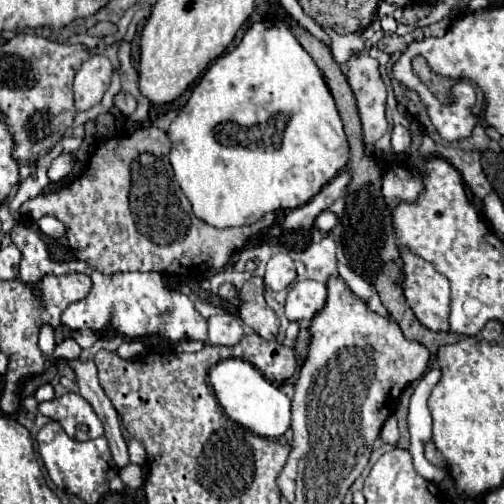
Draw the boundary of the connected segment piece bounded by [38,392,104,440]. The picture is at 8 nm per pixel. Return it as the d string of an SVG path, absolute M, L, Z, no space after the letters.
M66 392L60 398L40 402L38 410L50 420L56 420L74 440L94 440L104 434L102 422L98 422L96 412L80 394Z

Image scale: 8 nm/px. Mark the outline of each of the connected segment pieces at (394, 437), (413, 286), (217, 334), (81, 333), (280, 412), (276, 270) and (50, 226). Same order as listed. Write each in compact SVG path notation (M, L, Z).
M390 416L384 426L382 426L382 432L380 432L380 438L386 442L386 444L396 444L398 442L398 424L396 424L396 416Z
M398 246L400 258L404 262L404 296L408 306L412 308L414 316L424 324L428 330L448 330L448 316L450 316L450 286L448 278L442 276L432 264L428 264L424 258L416 256L408 246Z
M218 314L208 318L208 344L234 346L242 336L242 324L234 314Z
M84 329L74 331L73 337L80 347L84 349L91 347L98 340L99 335L97 332Z
M238 358L222 360L210 370L208 378L220 406L224 408L230 420L264 438L284 436L290 428L290 398L280 392L272 382L268 382L250 362Z
M276 252L266 266L264 282L272 290L284 290L296 280L296 266L294 260L286 252Z
M44 216L36 224L38 224L38 228L40 228L42 234L46 234L50 238L56 238L56 240L64 238L66 232L68 232L68 228L64 228L64 224L60 224L60 220L56 220L54 216Z

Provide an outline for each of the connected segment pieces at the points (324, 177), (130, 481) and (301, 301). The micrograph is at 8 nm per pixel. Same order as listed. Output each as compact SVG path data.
M280 18L262 20L262 22L252 24L248 28L248 32L242 36L240 44L230 54L218 58L210 66L210 70L202 76L202 80L198 82L198 86L192 90L192 96L186 102L186 106L178 112L176 120L170 126L168 136L172 140L170 164L174 168L174 174L176 174L176 180L178 180L180 188L182 188L182 192L190 200L190 204L194 208L194 214L200 220L204 220L206 224L212 224L214 228L230 228L230 226L254 224L260 216L264 216L268 212L300 208L316 192L320 192L320 188L326 182L330 182L346 166L346 162L348 162L348 142L346 142L346 134L342 130L340 114L338 114L338 110L334 106L334 98L332 98L332 94L330 94L330 90L328 90L328 86L326 86L320 70L316 68L316 64L308 56L308 52L296 42L296 38L290 34L290 26L284 20L280 20Z
M130 464L124 470L120 470L120 478L126 482L126 488L130 490L130 494L140 492L140 488L142 488L142 470L136 464Z
M296 282L288 288L286 318L306 324L320 312L326 300L326 286L320 282Z

